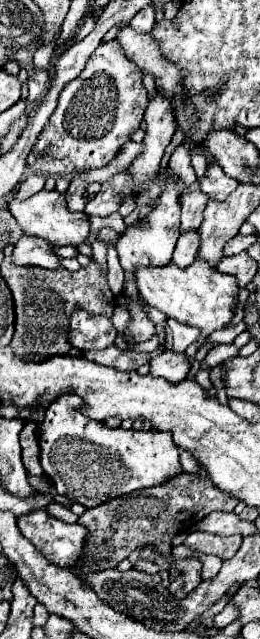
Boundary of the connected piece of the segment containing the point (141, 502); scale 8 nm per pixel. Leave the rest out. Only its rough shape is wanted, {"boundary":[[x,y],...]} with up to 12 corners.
{"boundary":[[201,468],[89,508],[73,574],[117,568],[237,500]]}

